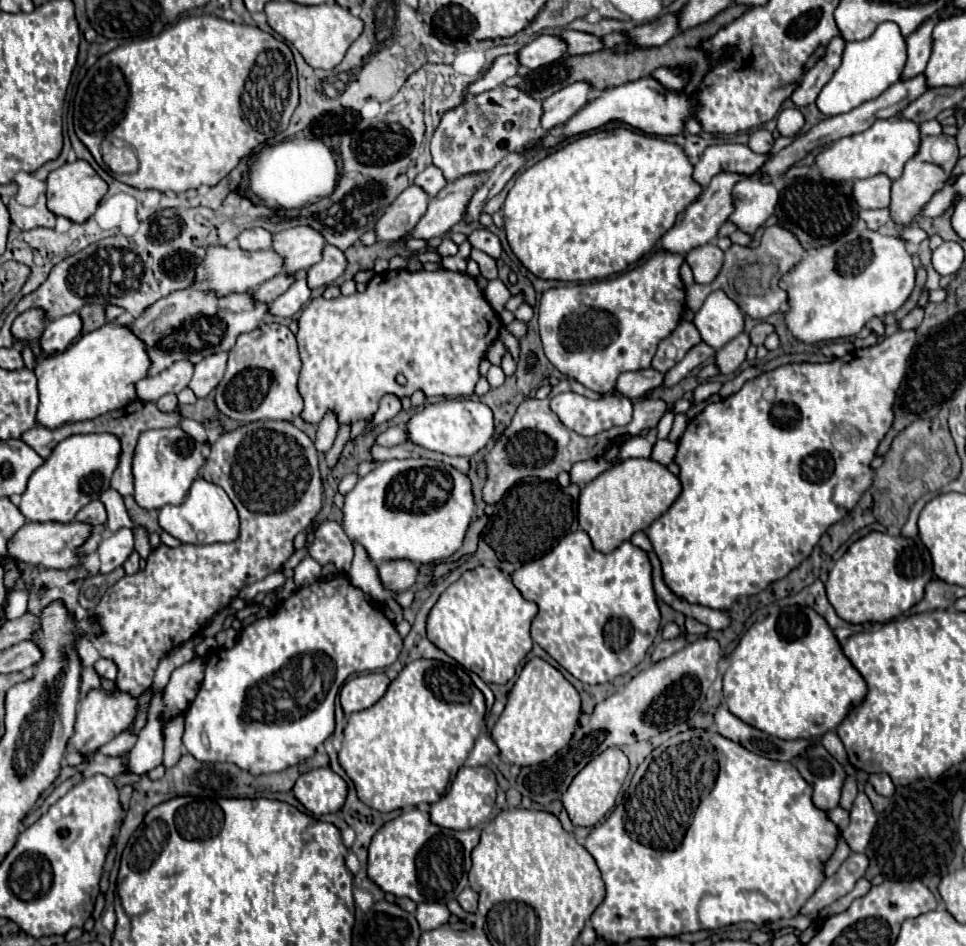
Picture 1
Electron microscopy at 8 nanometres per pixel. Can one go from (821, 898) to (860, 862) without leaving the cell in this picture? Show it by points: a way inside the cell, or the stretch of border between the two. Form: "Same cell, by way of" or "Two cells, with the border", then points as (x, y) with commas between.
Same cell, by way of (854, 858)

